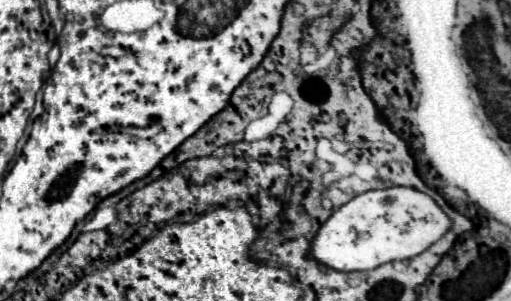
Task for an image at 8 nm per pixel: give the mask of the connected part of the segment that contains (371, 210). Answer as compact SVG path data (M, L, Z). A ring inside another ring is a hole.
M392 186L358 194L338 208L312 240L310 256L340 272L372 270L394 260L408 260L422 254L452 228L452 220L428 194L412 186Z

